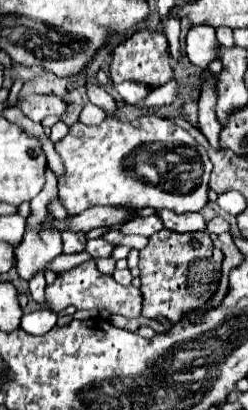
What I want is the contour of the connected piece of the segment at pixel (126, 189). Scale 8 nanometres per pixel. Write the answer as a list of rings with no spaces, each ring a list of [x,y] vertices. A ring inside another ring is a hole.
[[[145,115],[133,121],[105,117],[97,127],[75,123],[55,149],[65,165],[59,197],[69,215],[95,205],[111,205],[119,209],[153,207],[171,209],[175,213],[195,213],[209,201],[207,189],[213,169],[209,155],[187,129],[171,119]],[[143,145],[149,145],[149,155],[141,155],[143,151],[139,149]]]

